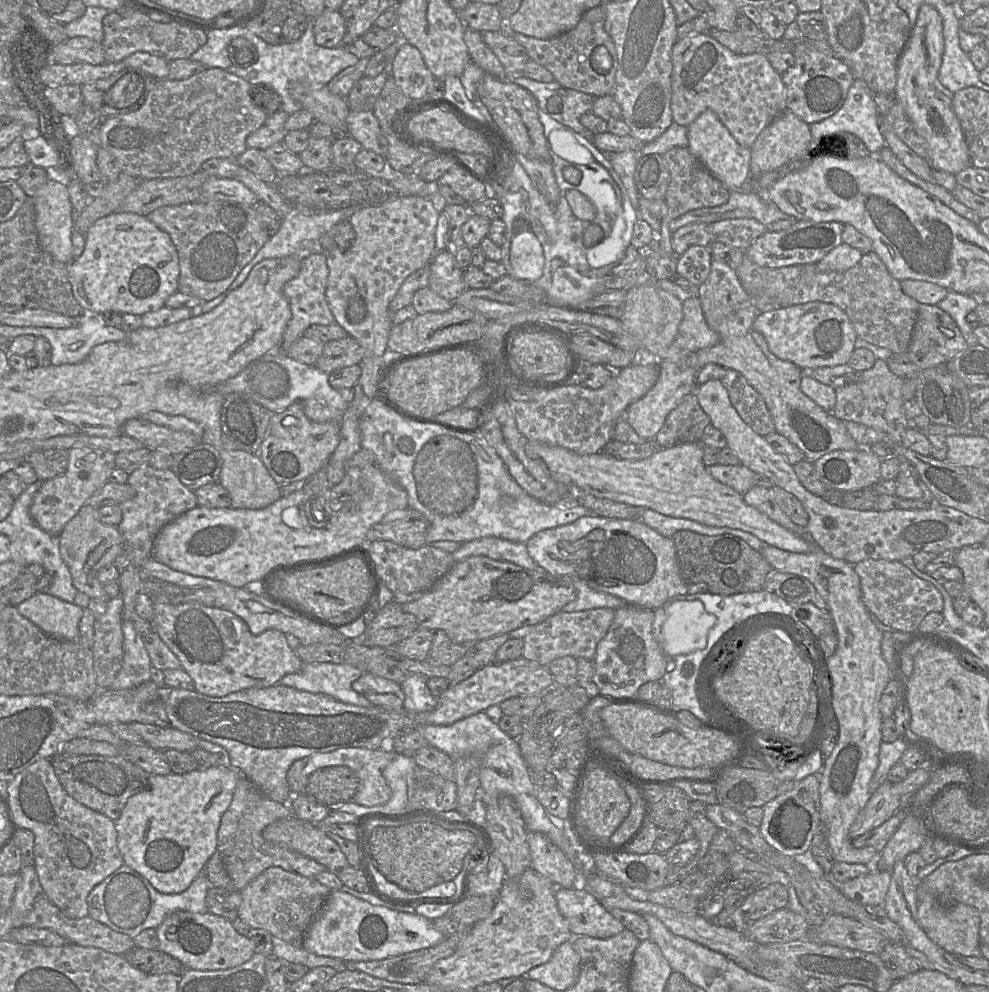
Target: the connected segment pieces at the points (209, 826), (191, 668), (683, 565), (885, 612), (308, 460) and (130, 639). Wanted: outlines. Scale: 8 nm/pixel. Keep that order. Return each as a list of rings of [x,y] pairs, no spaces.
[[[218,765],[186,774],[150,775],[146,787],[128,798],[120,817],[115,821],[117,845],[124,864],[131,867],[159,892],[178,894],[185,891],[217,851],[218,829],[223,814],[229,808],[241,774]]]
[[[197,602],[178,605],[170,603],[154,604],[152,626],[155,632],[177,656],[182,668],[191,676],[195,690],[211,697],[222,697],[248,688],[267,688],[279,684],[287,674],[300,671],[304,663],[294,649],[293,640],[283,632],[269,629],[254,635],[246,622],[225,608],[208,607]]]
[[[681,530],[671,537],[683,578],[688,584],[704,582],[709,592],[723,596],[761,591],[772,566],[763,554],[731,534],[703,535]]]
[[[866,559],[855,564],[854,569],[860,577],[862,600],[868,610],[895,630],[923,635],[918,629],[924,617],[930,612],[942,612],[944,609],[944,599],[939,590],[931,582],[918,577],[901,561]]]
[[[294,403],[279,413],[273,413],[260,450],[259,457],[263,461],[273,479],[280,485],[287,485],[292,482],[309,478],[326,466],[340,441],[340,423],[322,422],[317,423],[310,420],[304,409]]]
[[[132,620],[123,621],[122,631],[124,635],[122,668],[109,687],[115,691],[133,689],[151,681],[152,664],[144,645],[144,637],[136,631]]]

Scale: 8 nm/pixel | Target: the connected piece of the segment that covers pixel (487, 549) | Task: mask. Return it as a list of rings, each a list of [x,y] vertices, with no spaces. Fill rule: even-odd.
[[[483,537],[461,543],[452,555],[456,563],[470,556],[481,555],[494,560],[509,561],[531,570],[535,570],[538,565],[530,556],[525,542],[513,542],[497,537]]]

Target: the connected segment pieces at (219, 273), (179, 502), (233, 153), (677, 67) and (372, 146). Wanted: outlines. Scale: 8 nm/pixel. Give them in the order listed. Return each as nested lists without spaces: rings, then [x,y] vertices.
[[[231,200],[188,202],[162,206],[146,217],[158,228],[165,231],[176,247],[179,261],[177,290],[196,296],[203,302],[210,301],[225,292],[243,267],[252,260],[270,237],[262,227],[253,206]]]
[[[142,466],[129,474],[127,484],[136,492],[132,499],[120,503],[122,521],[117,526],[125,545],[142,549],[152,554],[154,541],[159,531],[181,514],[198,505],[194,491],[187,488],[171,469],[156,469]]]
[[[206,68],[183,80],[158,79],[138,109],[129,113],[103,119],[99,128],[99,146],[108,150],[116,158],[122,172],[127,173],[138,180],[191,175],[199,171],[202,163],[208,159],[236,158],[241,155],[247,148],[247,137],[266,121],[268,115],[254,103],[250,96],[250,89],[251,84],[248,81],[221,68]]]
[[[704,32],[677,40],[671,51],[671,62],[670,106],[673,122],[679,125],[688,127],[702,112],[710,109],[739,144],[751,148],[759,134],[787,110],[782,74],[772,67],[763,52],[737,55]]]
[[[350,111],[346,127],[347,133],[364,149],[371,150],[386,159],[388,141],[382,134],[379,122],[372,111]]]

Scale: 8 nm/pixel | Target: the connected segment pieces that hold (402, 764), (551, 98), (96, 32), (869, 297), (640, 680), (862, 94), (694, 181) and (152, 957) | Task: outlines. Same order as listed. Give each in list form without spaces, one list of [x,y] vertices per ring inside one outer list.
[[[396,754],[393,760],[384,768],[382,774],[391,788],[392,796],[382,805],[366,807],[354,802],[326,805],[330,811],[340,811],[356,815],[363,819],[379,814],[394,814],[406,811],[408,803],[408,786],[417,768],[413,757]]]
[[[522,73],[506,75],[506,80],[520,85],[532,93],[540,110],[593,142],[594,134],[581,124],[580,117],[591,112],[595,96],[566,88],[556,80],[538,82],[523,76]]]
[[[86,7],[85,13],[81,17],[64,25],[67,38],[84,36],[102,43],[104,39],[103,18],[108,13],[109,10],[103,7]]]
[[[874,250],[846,271],[821,271],[817,263],[768,268],[754,263],[745,254],[735,271],[753,298],[768,298],[775,308],[813,301],[834,304],[847,314],[859,338],[894,354],[908,352],[920,303],[902,291],[901,281],[890,274]]]
[[[625,604],[615,609],[613,622],[598,643],[593,659],[593,682],[599,692],[614,699],[637,696],[637,691],[646,682],[661,681],[666,673],[667,656],[653,635],[654,610]]]
[[[858,78],[855,79],[849,89],[842,107],[834,115],[811,124],[810,129],[812,142],[810,141],[809,149],[812,149],[822,139],[821,137],[825,137],[826,140],[838,139],[839,142],[848,145],[848,142],[846,142],[847,137],[843,135],[845,133],[858,136],[872,155],[877,155],[886,146],[882,132],[881,116],[874,101],[874,95],[869,90],[867,84]]]
[[[673,147],[665,152],[662,157],[669,170],[670,181],[665,195],[668,211],[662,220],[659,231],[660,248],[668,255],[676,256],[672,247],[673,232],[669,228],[669,222],[691,210],[721,206],[728,201],[731,191],[715,178],[688,148]]]
[[[134,947],[123,956],[132,966],[151,975],[171,973],[181,976],[186,970],[178,959],[159,949]]]

